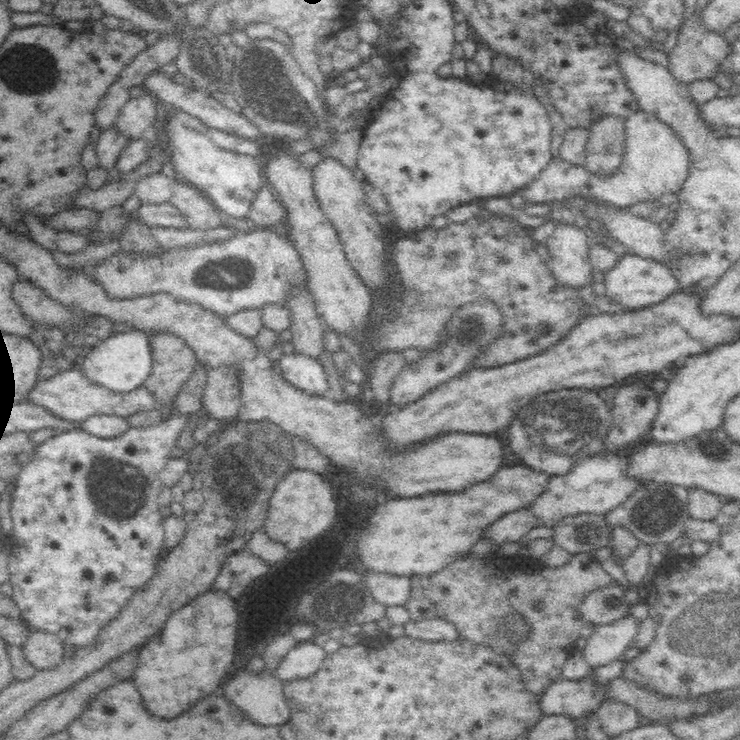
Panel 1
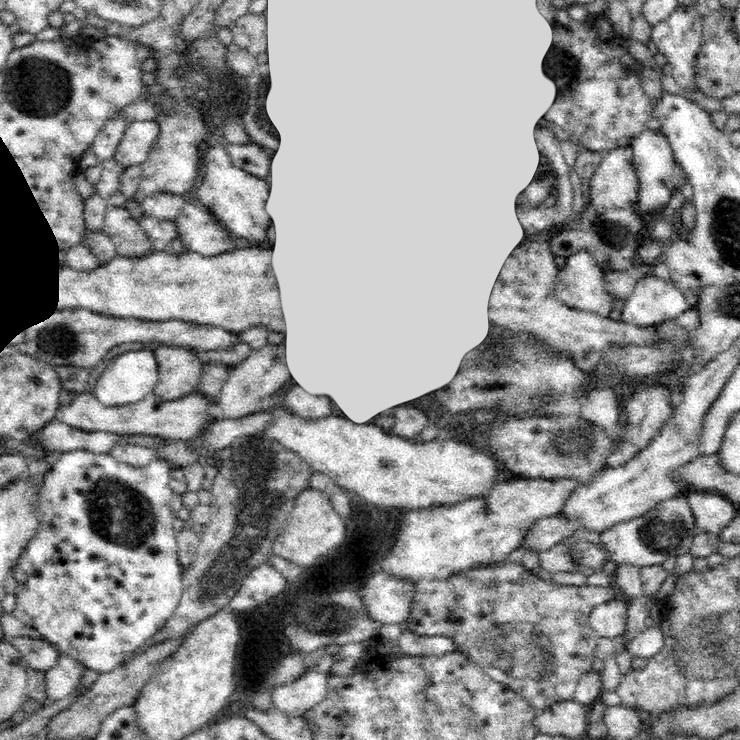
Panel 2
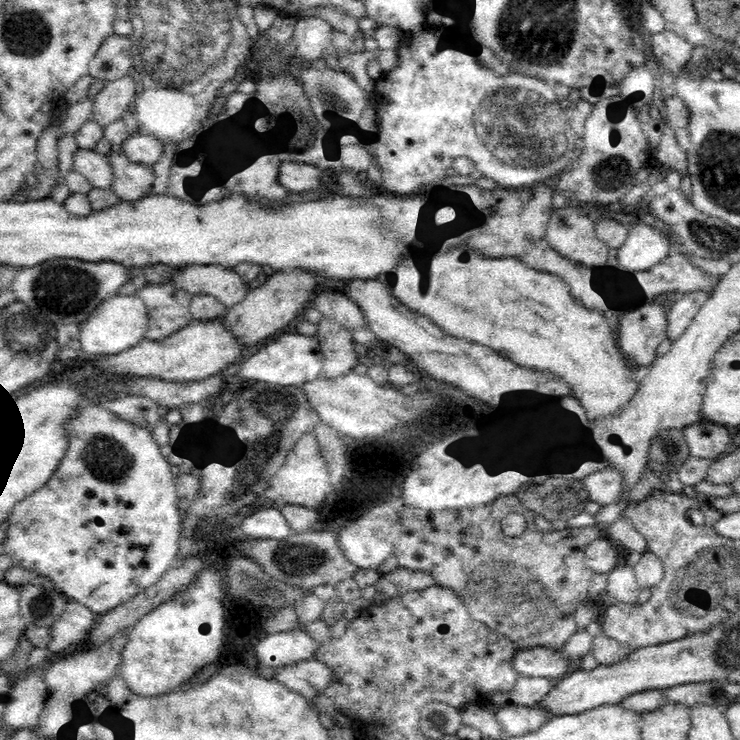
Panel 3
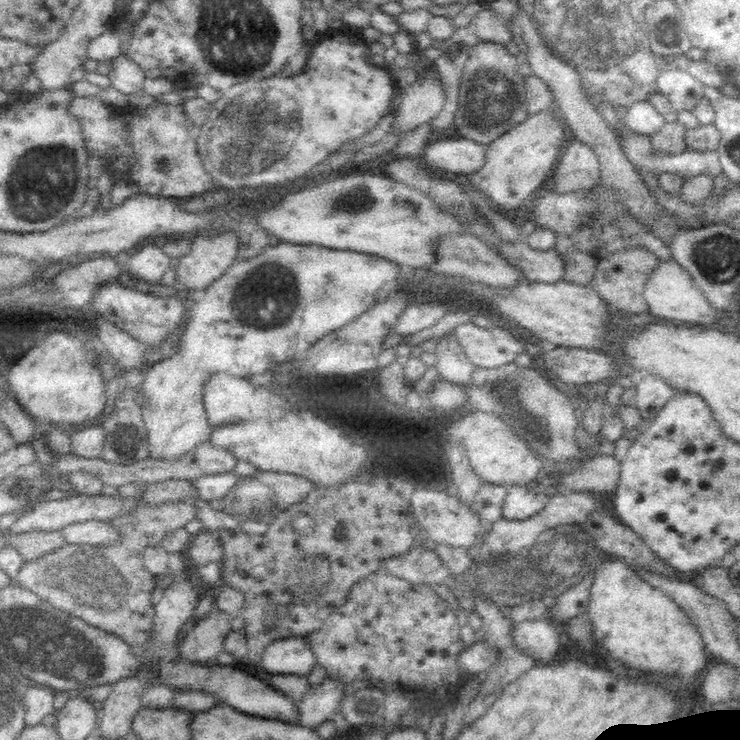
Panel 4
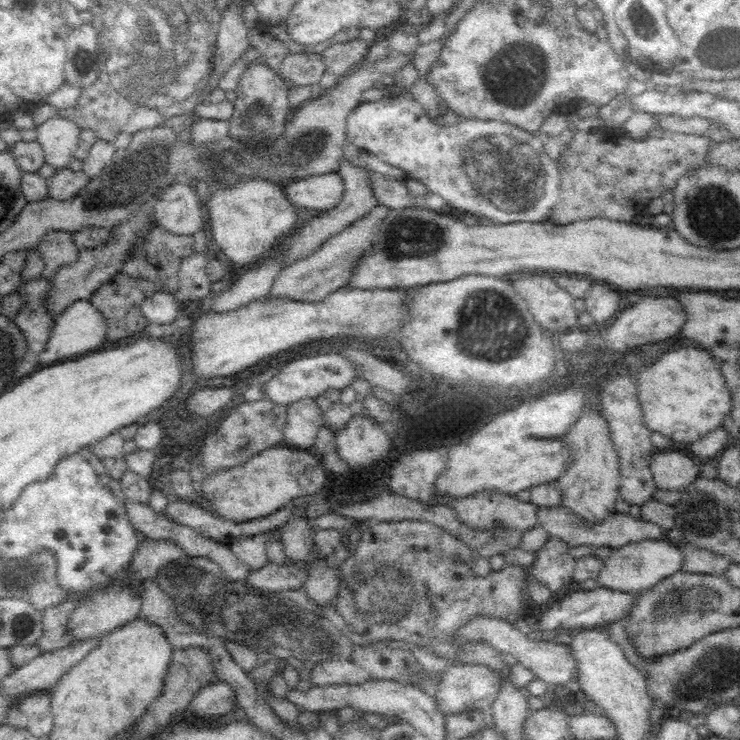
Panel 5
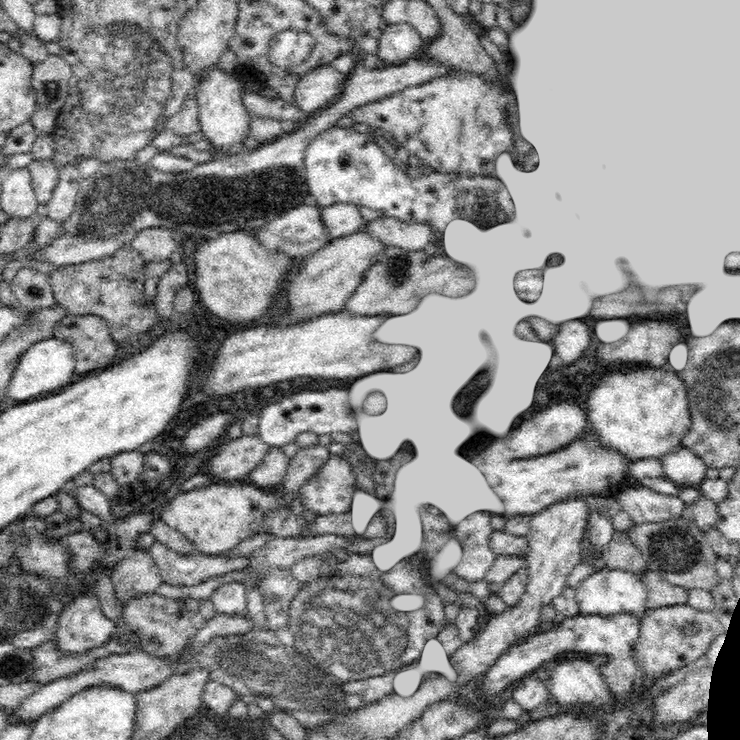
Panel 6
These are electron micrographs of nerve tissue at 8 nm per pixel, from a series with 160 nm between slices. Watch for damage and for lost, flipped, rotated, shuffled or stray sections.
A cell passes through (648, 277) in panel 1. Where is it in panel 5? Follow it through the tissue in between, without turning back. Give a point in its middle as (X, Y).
(602, 303)

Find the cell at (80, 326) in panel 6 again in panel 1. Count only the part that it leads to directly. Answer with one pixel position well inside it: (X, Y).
(174, 363)

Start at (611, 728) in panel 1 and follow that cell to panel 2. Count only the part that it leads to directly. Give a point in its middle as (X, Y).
(623, 724)

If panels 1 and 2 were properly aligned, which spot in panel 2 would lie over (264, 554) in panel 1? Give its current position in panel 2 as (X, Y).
(275, 571)

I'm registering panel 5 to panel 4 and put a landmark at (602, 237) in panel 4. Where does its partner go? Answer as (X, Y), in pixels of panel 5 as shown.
(151, 278)

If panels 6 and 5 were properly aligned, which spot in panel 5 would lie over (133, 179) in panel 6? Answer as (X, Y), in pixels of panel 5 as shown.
(165, 141)

